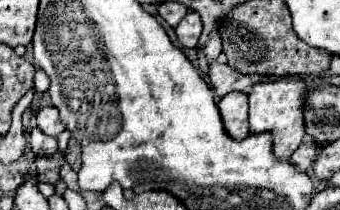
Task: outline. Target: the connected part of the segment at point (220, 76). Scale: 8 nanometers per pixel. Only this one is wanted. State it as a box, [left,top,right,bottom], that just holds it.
[208,62,272,98]

